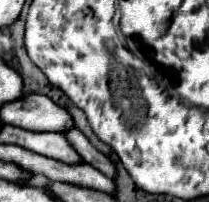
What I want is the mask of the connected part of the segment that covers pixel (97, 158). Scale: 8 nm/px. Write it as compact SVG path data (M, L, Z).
M76 127L66 129L66 131L64 131L64 137L70 141L70 145L74 147L74 151L82 157L82 161L86 161L88 165L96 167L98 171L102 171L102 173L108 175L108 177L114 177L114 175L116 175L114 165L110 163L110 159L104 157L100 151L96 151L96 149L92 147L92 143L90 143Z

